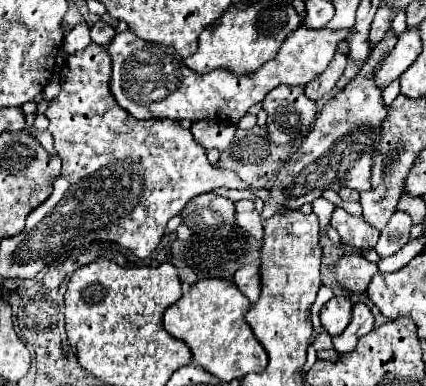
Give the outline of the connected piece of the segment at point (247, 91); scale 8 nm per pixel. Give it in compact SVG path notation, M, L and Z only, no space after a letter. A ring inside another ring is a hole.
M298 27L288 37L288 41L284 41L284 47L280 47L276 59L264 63L260 71L252 73L252 77L232 77L224 69L198 75L184 65L176 49L162 43L140 41L132 37L130 31L116 33L112 45L104 47L112 57L110 91L114 93L118 105L136 119L168 117L188 119L192 123L202 119L222 119L236 127L252 105L264 101L266 93L272 87L278 87L282 83L306 85L308 81L312 81L312 77L322 73L332 61L338 43L346 35L348 31L334 33L328 29L314 31L308 27Z

